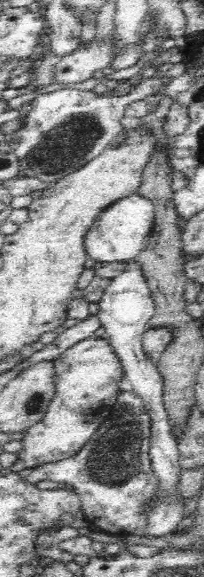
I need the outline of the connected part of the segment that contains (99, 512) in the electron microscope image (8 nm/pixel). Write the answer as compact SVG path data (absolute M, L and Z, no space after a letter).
M126 391L120 394L120 400L114 406L112 416L100 426L100 429L91 436L90 441L86 442L78 453L70 458L62 458L62 460L54 460L54 462L38 464L34 468L20 470L17 474L30 486L35 486L44 480L70 486L80 498L80 510L88 524L100 528L105 533L142 536L148 518L144 504L157 492L159 484L149 453L151 438L150 417L143 400L138 398L133 391Z

